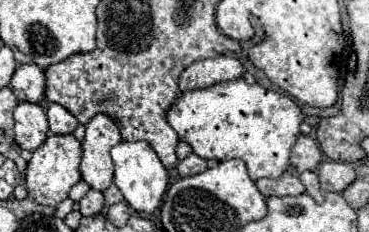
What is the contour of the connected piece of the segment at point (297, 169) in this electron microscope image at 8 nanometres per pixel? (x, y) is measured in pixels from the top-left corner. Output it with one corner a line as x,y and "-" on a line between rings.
301,135
291,151
291,159
289,159
289,171
293,175
301,175
303,171
311,169
315,171
317,165
321,163
321,149
317,145
317,141
309,135

